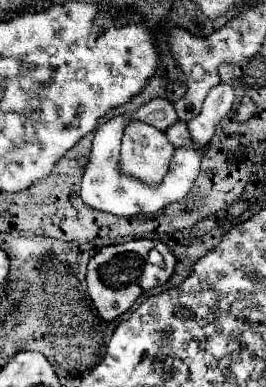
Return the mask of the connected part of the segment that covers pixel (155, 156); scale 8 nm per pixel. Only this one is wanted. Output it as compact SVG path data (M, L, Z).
M133 120L125 126L123 150L121 150L121 170L143 180L159 182L169 168L175 146L167 140L161 130Z

